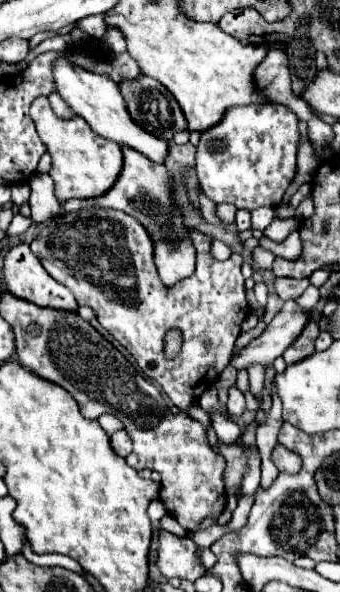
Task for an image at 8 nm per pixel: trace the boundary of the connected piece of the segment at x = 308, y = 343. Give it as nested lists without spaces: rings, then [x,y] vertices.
[[[311,320],[305,330],[301,332],[301,336],[283,352],[283,360],[287,366],[291,366],[293,362],[301,362],[307,356],[311,356],[315,352],[315,338],[319,334],[319,326],[315,320]]]

